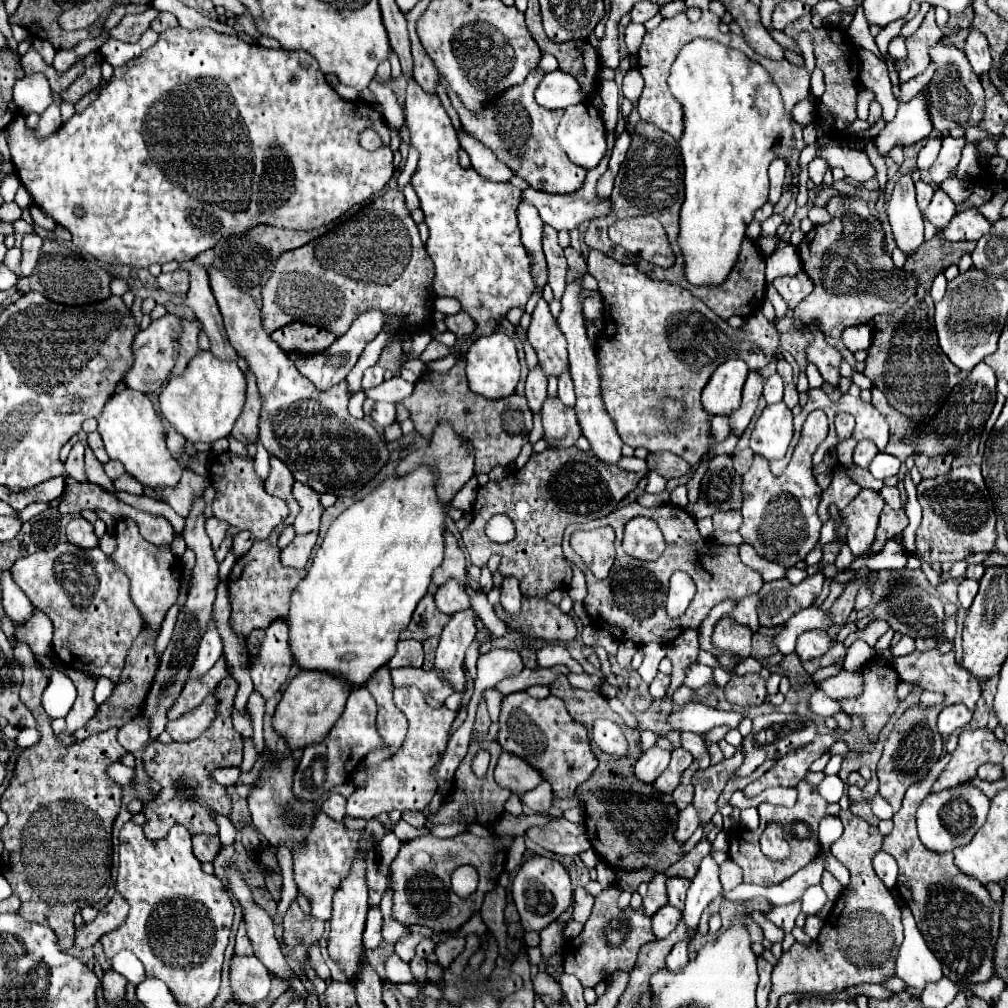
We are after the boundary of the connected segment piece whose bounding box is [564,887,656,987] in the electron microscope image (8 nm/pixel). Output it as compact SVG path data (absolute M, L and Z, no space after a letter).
M620 887L604 889L594 901L590 919L586 921L582 933L576 939L566 941L564 973L576 975L584 987L594 987L598 981L604 981L616 969L632 971L634 963L636 963L638 949L644 943L656 939L654 933L652 933L650 917L646 913L642 913L644 911L642 907L634 909L634 911L626 911L624 917L622 917L622 911L616 907L620 893L622 893Z

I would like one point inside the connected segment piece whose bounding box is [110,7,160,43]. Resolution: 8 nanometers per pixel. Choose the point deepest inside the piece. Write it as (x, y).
(131, 27)

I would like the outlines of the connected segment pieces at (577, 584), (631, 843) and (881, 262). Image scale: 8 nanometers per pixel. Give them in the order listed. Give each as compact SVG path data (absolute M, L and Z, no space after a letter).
M566 559L566 561L568 561L568 565L570 565L572 571L574 571L574 579L572 579L570 587L568 587L568 595L570 595L574 601L582 601L582 599L586 597L586 581L584 581L584 573L582 573L574 563L570 563L570 559Z
M622 723L624 727L624 735L630 743L630 757L624 759L608 759L608 757L600 757L600 767L592 773L592 777L588 781L584 781L582 785L578 785L576 789L576 797L580 799L580 803L584 803L584 825L588 831L588 839L592 843L592 849L598 853L598 857L614 871L638 871L638 869L652 869L656 873L664 873L670 865L676 863L676 859L682 857L682 847L684 843L678 843L674 833L676 833L676 821L678 821L678 809L672 801L670 795L660 793L654 789L652 783L642 783L636 779L634 775L634 763L640 759L642 755L642 747L640 747L640 729L630 729L626 727L626 723Z
M836 195L826 203L826 211L832 215L830 223L816 225L812 231L806 233L804 241L798 245L800 261L804 265L804 271L814 281L814 293L810 293L794 311L794 317L798 323L808 323L810 319L818 319L820 329L828 337L840 337L846 327L862 325L870 319L874 319L880 313L894 313L898 305L904 305L912 297L912 293L918 289L918 281L912 275L906 275L904 269L894 269L892 257L886 249L886 233L880 225L880 221L874 217L874 213L868 207L868 201L862 197L842 197Z

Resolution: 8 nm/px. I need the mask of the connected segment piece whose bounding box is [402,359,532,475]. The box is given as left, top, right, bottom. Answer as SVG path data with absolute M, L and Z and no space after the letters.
M460 359L448 373L424 371L414 387L414 393L402 401L402 405L410 411L410 419L414 429L426 439L432 435L434 423L448 421L454 429L468 437L476 449L476 465L474 471L488 473L492 467L506 467L518 455L522 445L528 443L528 433L532 431L532 411L528 409L526 397L510 395L504 399L486 399L478 393L472 393L466 379L466 361Z

